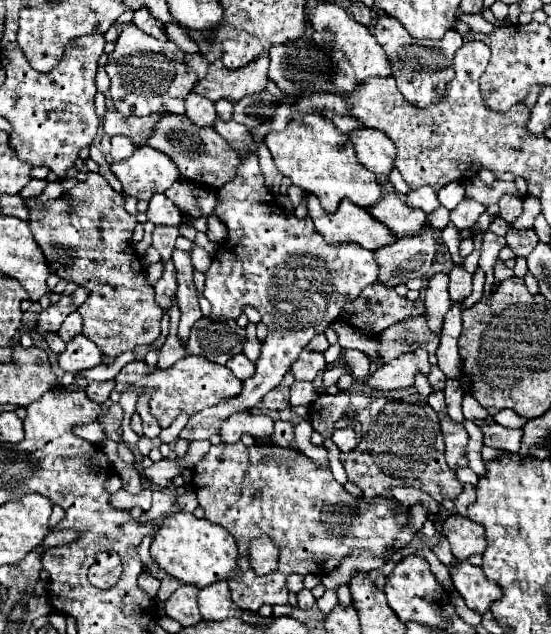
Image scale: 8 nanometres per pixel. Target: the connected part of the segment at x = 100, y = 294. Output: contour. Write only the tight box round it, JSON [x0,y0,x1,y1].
[25,173,163,363]

